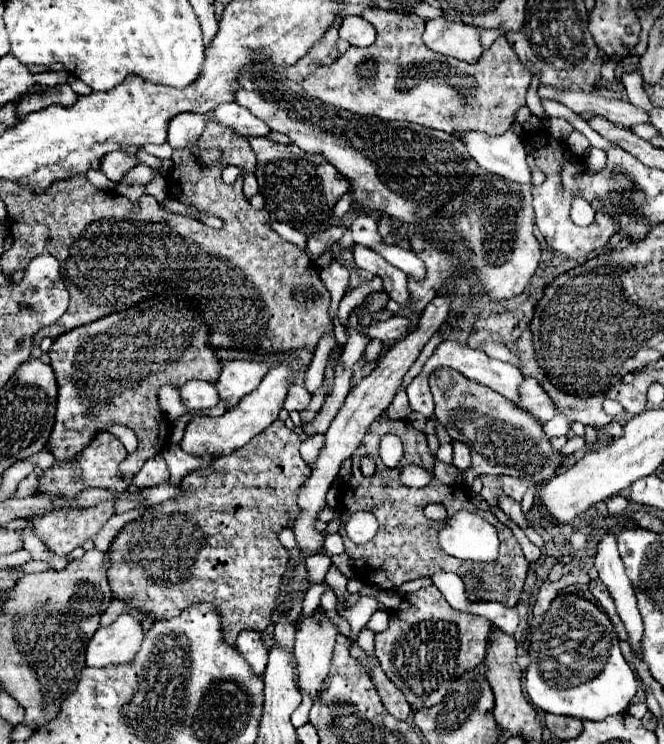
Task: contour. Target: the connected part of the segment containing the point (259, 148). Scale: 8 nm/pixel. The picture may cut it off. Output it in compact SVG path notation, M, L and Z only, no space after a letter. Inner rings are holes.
M249 137L249 143L257 155L255 177L259 181L259 193L265 197L265 209L271 219L291 225L293 229L303 229L307 225L327 223L333 215L333 207L341 195L349 191L349 181L337 173L319 155L309 155L297 145L281 145L267 137Z

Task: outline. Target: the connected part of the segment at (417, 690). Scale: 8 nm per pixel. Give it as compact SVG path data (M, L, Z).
M431 585L405 595L399 609L389 617L389 629L375 635L375 655L413 709L433 707L443 699L451 681L485 659L489 633L491 623L485 617L455 611L441 591Z

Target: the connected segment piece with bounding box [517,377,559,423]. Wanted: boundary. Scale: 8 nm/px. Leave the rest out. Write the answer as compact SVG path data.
M527 377L523 383L521 383L521 401L517 403L521 409L529 411L531 415L539 417L543 423L553 419L559 409L557 405L553 403L553 399L547 395L547 391L537 383L535 377Z

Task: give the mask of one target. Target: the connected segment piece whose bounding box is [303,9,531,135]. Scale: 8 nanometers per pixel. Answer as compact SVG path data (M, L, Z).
M365 9L361 17L375 25L377 41L371 47L349 47L335 63L319 65L313 73L303 79L303 91L327 105L335 105L359 115L377 115L385 121L401 119L419 123L425 127L441 129L449 135L461 135L467 131L483 131L489 135L503 135L515 121L515 113L525 105L525 93L531 81L531 73L517 59L515 51L501 35L497 41L479 57L477 63L463 63L453 57L439 55L425 47L421 41L421 29L425 21L417 15L401 17L395 11Z

